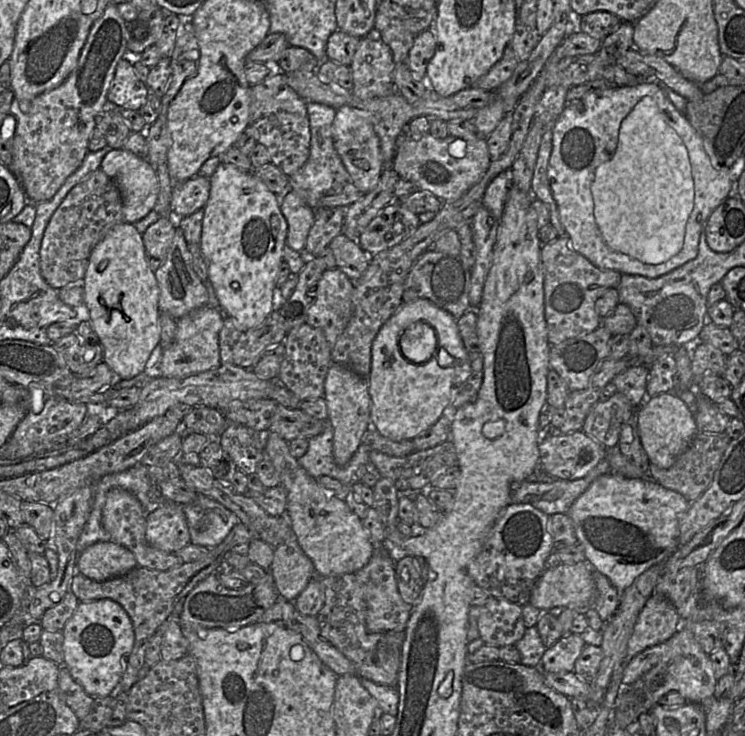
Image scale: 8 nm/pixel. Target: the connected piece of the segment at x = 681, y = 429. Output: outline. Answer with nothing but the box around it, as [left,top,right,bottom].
[637,393,698,469]

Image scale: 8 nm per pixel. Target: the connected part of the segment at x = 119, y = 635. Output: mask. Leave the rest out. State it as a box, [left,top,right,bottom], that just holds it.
[62,598,134,698]

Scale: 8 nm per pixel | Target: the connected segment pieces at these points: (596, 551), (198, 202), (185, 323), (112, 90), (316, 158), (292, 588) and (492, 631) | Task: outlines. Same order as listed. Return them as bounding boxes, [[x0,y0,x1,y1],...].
[[567,473,690,594],[170,176,210,218],[157,305,224,378],[107,58,149,111],[289,103,351,209],[268,541,316,602],[478,596,525,645]]

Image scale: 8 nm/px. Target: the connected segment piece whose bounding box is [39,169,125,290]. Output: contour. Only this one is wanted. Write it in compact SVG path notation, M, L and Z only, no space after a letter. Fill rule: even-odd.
M101 169L74 186L53 213L41 241L40 272L54 289L80 284L93 248L117 224L123 223L123 202L116 183Z

